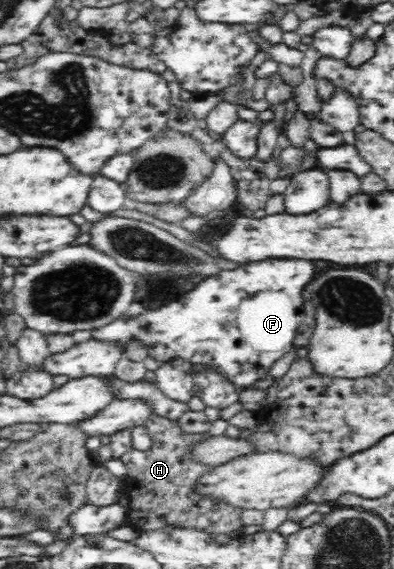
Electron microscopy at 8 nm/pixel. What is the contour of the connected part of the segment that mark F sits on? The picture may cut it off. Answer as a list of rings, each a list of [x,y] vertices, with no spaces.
[[[268,259],[252,265],[248,263],[236,271],[220,273],[218,279],[198,283],[182,300],[138,315],[122,314],[108,325],[92,328],[92,339],[116,345],[120,351],[126,351],[130,343],[137,343],[154,361],[163,363],[182,358],[193,364],[208,364],[240,389],[256,387],[256,383],[268,376],[272,367],[293,348],[297,329],[306,319],[302,293],[316,273],[318,267],[310,259]]]

